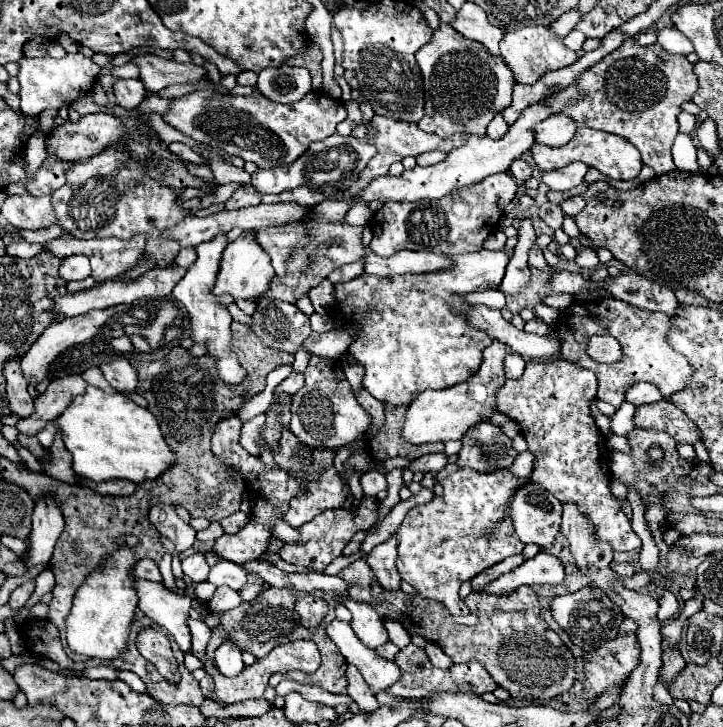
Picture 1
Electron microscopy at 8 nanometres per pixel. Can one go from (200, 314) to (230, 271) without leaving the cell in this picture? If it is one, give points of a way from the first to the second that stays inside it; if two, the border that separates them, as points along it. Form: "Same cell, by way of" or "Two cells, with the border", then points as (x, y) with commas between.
Two cells, with the border (228, 244), (226, 250), (223, 252), (220, 261), (220, 268), (217, 274), (215, 285), (212, 289), (212, 293), (218, 297), (233, 297), (234, 301)

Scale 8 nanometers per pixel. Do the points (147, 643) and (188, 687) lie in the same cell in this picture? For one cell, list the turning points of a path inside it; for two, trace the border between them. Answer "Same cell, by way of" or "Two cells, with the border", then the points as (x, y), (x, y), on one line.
Two cells, with the border (139, 634), (136, 639), (136, 645), (140, 653), (149, 662), (155, 664), (159, 672), (167, 680), (178, 681), (180, 679), (178, 663), (167, 636)

